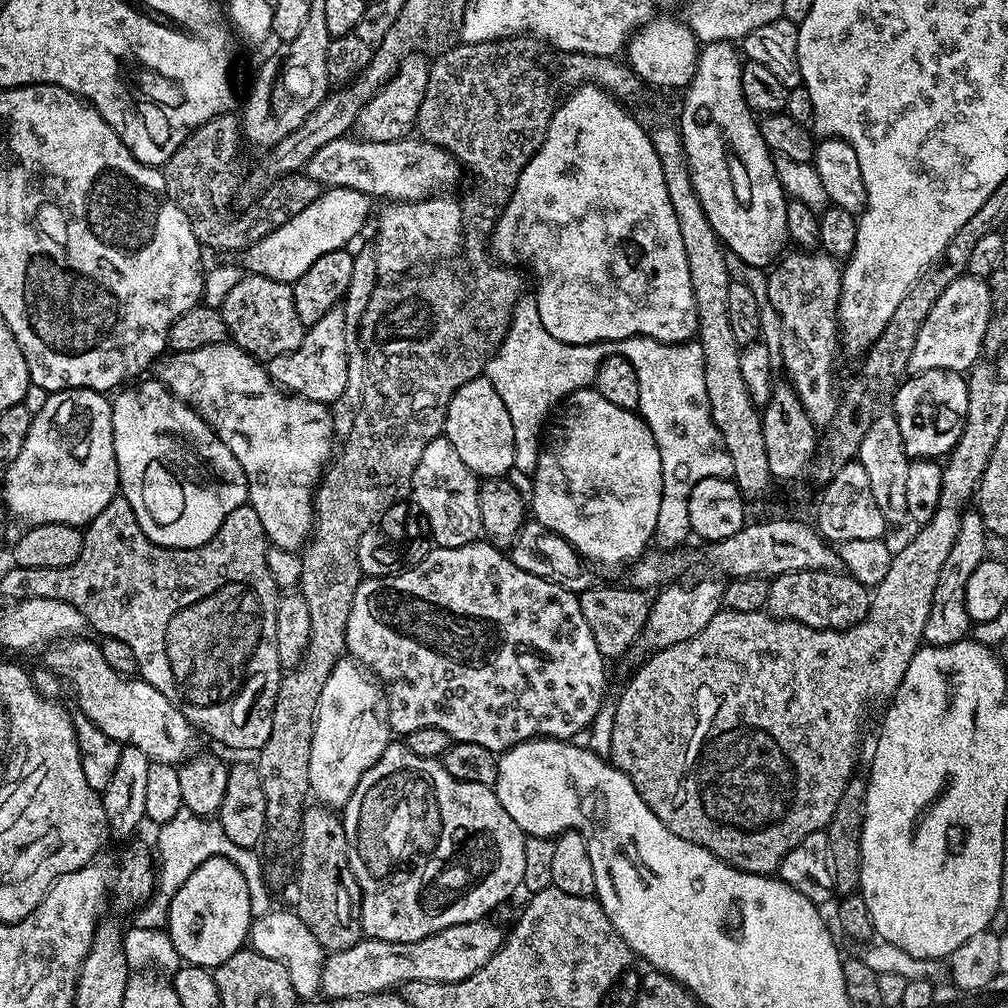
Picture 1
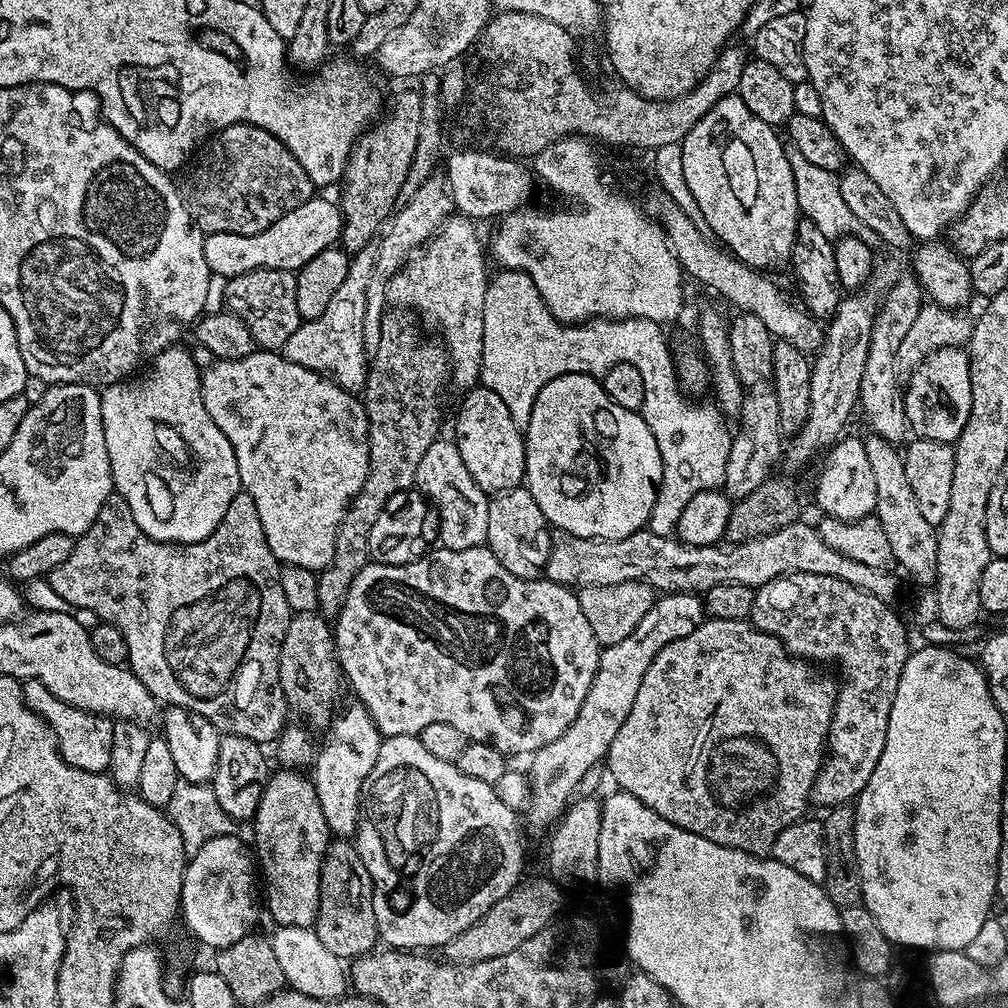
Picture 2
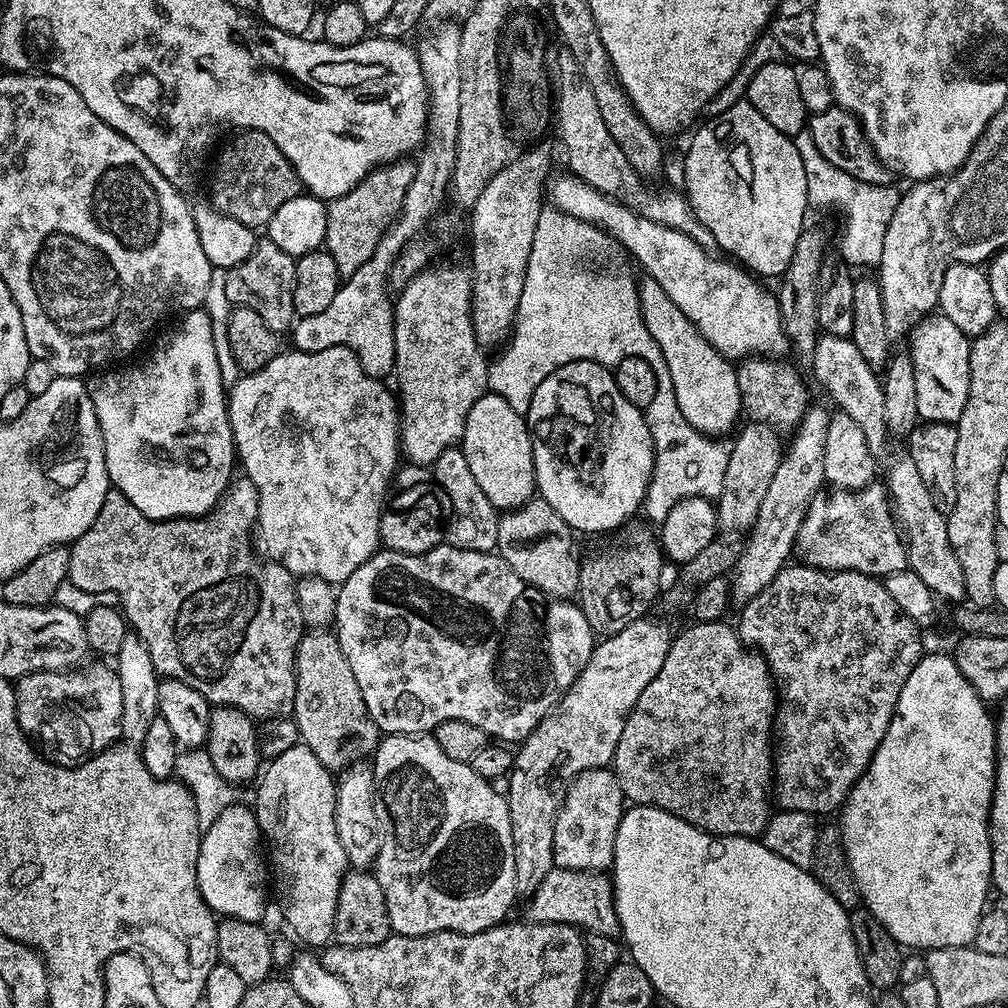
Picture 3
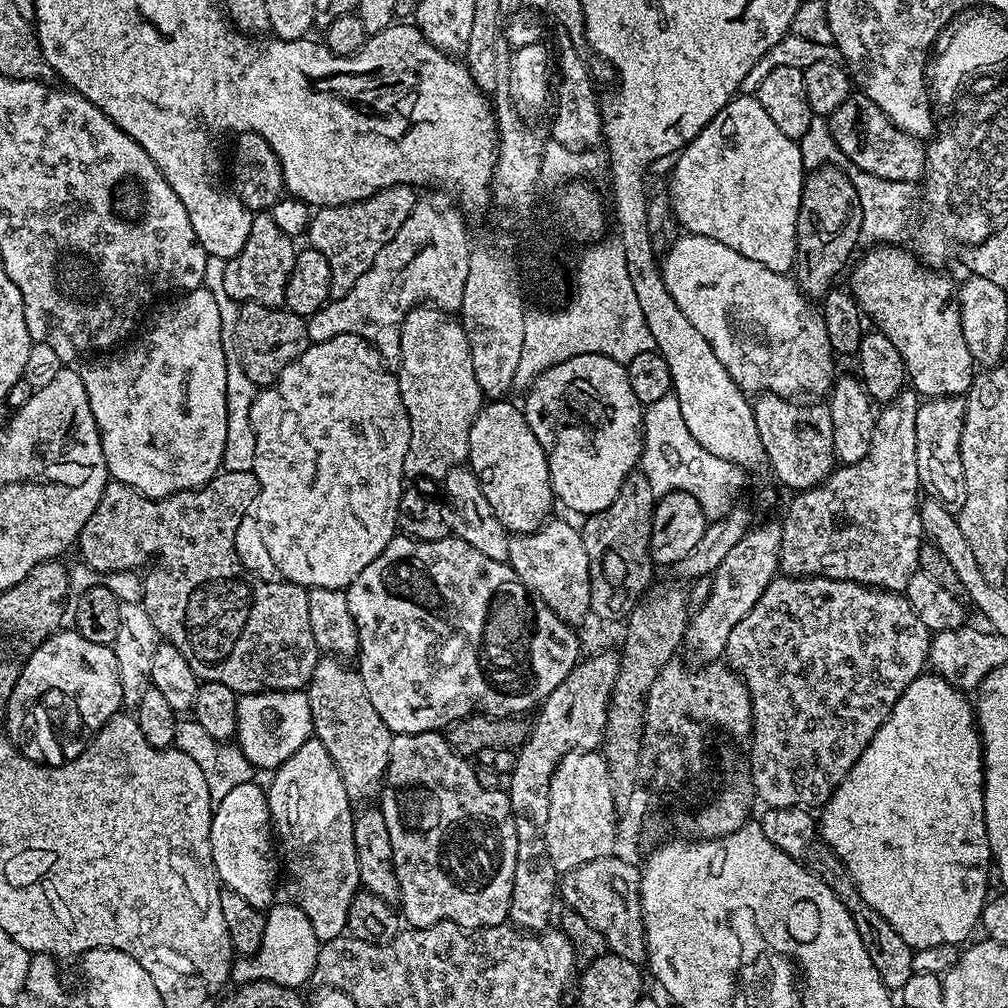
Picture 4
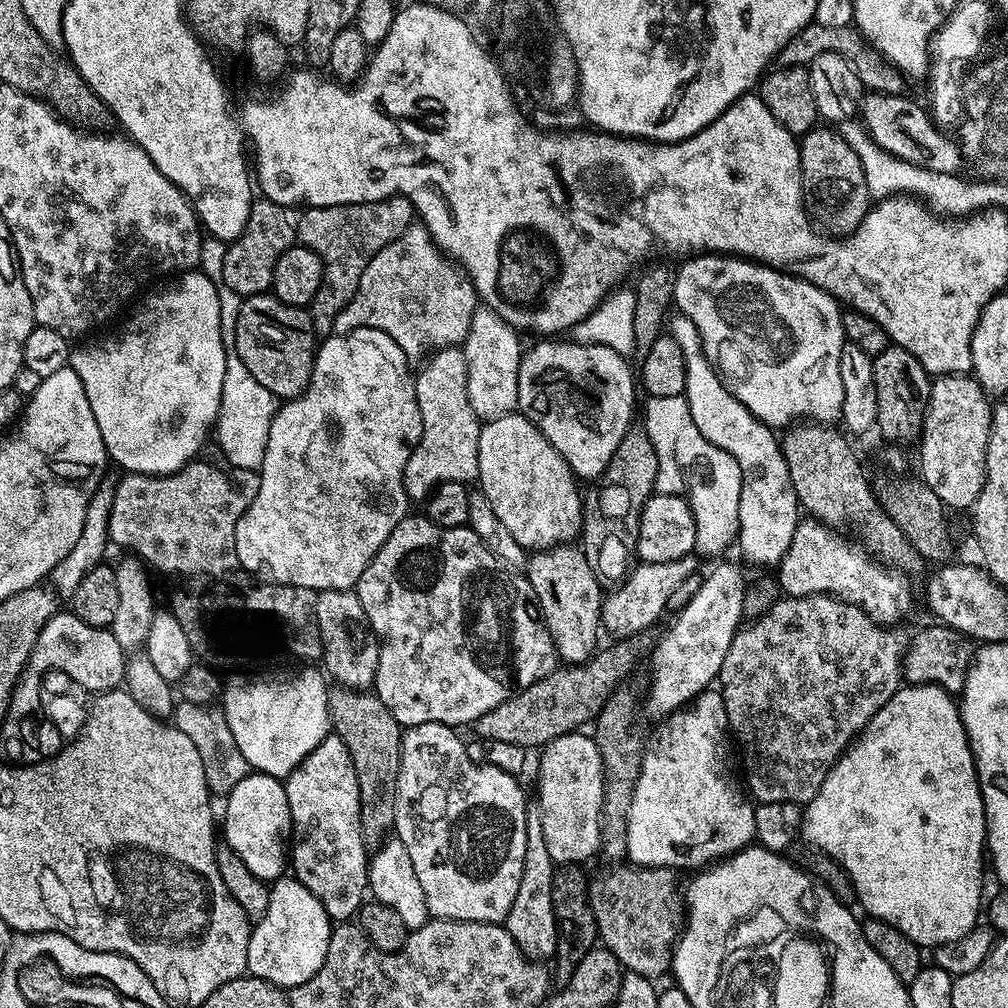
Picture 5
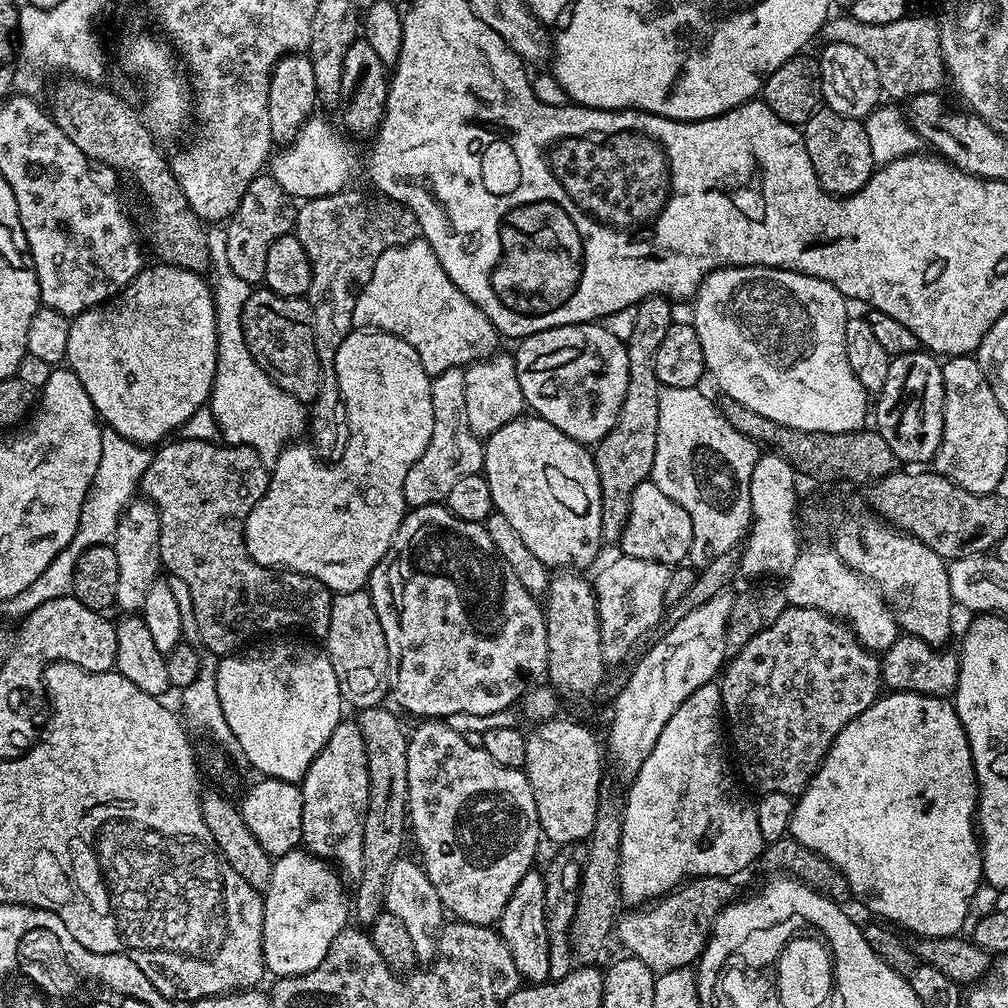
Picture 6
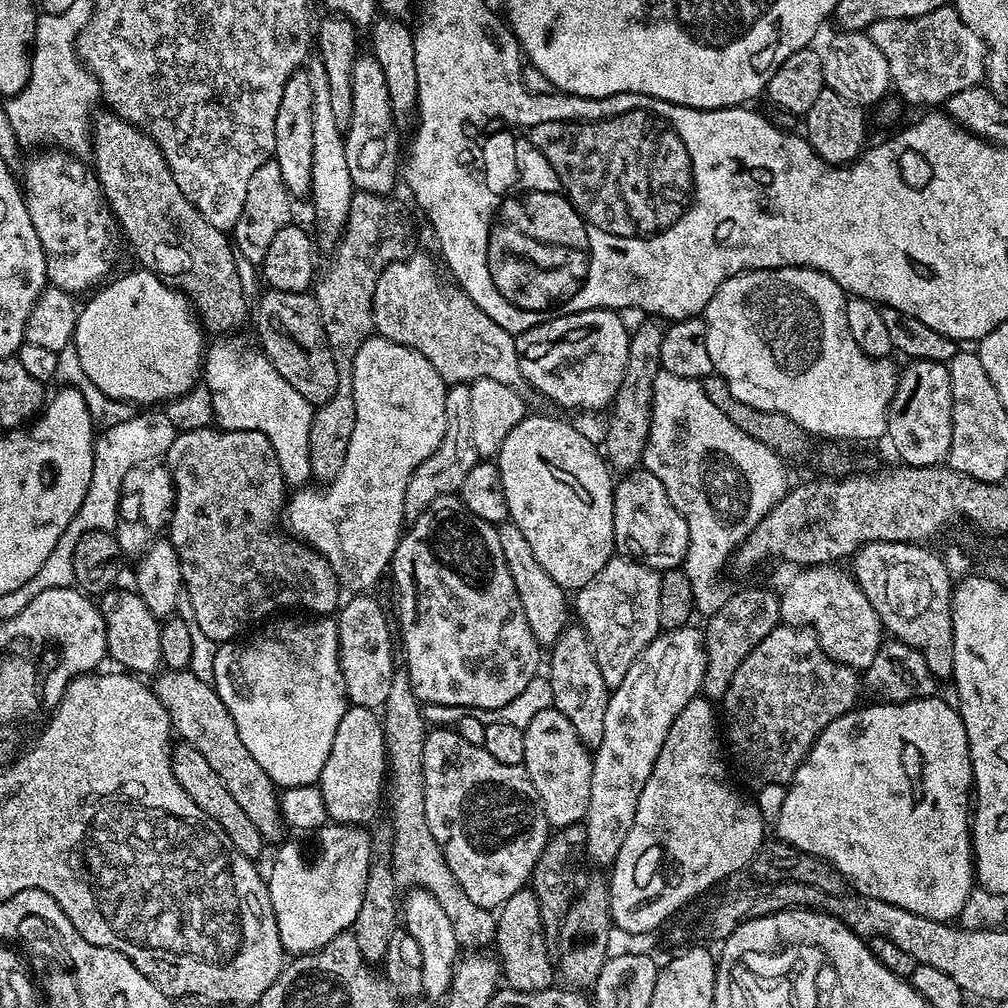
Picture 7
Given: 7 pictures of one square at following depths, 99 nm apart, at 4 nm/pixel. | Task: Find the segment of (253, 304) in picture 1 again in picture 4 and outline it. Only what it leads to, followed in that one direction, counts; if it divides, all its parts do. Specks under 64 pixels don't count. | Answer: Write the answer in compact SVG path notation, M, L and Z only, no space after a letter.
M253 215L246 224L242 250L224 262L222 283L226 285L226 294L245 304L281 307L286 294L286 282L290 280L290 270L294 270L294 258L298 251L295 242L291 235L283 232L275 215Z

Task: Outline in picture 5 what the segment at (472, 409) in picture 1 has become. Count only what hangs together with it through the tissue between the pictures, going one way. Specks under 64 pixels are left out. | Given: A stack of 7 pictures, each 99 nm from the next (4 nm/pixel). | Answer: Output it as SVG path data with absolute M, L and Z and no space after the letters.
M511 414L481 423L478 434L478 488L502 526L525 550L552 548L581 535L581 485L571 466L526 417Z

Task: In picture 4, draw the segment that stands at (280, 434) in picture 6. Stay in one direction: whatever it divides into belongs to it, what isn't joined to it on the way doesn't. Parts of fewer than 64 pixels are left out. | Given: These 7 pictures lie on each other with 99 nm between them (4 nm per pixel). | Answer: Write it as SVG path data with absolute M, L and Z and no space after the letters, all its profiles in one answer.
M209 256L206 262L206 274L204 275L203 287L214 294L214 302L218 302L218 318L222 318L222 334L228 338L224 342L226 354L226 450L222 465L225 472L251 472L254 466L254 426L250 426L250 410L258 391L257 385L246 378L246 370L242 370L242 362L238 358L235 337L238 326L238 314L240 304L230 294L226 294L226 285L222 283L224 262L217 256Z

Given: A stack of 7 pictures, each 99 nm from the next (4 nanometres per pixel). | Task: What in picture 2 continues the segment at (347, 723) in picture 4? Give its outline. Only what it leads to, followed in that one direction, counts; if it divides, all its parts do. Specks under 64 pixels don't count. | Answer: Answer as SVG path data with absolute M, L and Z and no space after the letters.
M319 611L297 612L293 615L290 626L286 630L286 638L282 638L280 657L278 658L278 678L284 691L284 697L288 699L289 709L295 715L297 712L300 716L308 716L306 724L309 729L324 727L327 729L333 723L334 713L337 711L336 699L340 696L340 684L342 688L342 673L340 661L336 658L333 629L330 627L329 621Z

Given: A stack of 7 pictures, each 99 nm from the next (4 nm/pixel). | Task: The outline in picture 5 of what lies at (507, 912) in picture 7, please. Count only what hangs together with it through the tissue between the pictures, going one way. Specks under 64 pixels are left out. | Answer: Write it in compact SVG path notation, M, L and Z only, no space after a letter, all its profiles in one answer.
M529 811L526 822L526 858L522 862L522 882L518 882L518 894L514 894L514 906L502 921L504 929L514 938L518 950L533 962L548 962L556 954L556 919L554 918L554 874L557 865L552 863L550 850L546 850L546 838L542 838L542 822L539 811Z

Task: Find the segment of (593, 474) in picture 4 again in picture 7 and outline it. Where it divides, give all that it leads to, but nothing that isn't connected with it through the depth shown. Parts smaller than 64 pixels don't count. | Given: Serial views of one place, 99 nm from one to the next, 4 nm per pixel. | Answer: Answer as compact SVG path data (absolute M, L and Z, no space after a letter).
M611 308L555 316L516 336L518 366L525 382L541 397L564 408L607 409L626 370L629 335L619 311Z

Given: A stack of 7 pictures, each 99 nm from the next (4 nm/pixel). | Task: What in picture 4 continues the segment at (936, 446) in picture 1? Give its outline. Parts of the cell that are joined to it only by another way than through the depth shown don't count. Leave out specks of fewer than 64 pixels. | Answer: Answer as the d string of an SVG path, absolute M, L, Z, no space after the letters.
M872 246L867 249L868 253L861 258L860 261L853 263L850 268L852 272L852 285L850 291L852 297L858 302L861 313L869 321L873 320L875 327L882 334L886 334L886 338L890 338L890 342L894 342L894 350L898 350L898 354L902 354L902 362L904 363L904 370L907 379L910 381L911 387L915 389L921 397L924 398L943 398L946 396L963 397L968 389L972 387L974 379L974 361L970 350L966 346L966 338L962 338L962 322L960 321L960 305L954 299L954 284L952 288L952 280L948 276L935 276L935 271L929 270L923 263L918 262L917 257L911 251L903 252L900 246Z

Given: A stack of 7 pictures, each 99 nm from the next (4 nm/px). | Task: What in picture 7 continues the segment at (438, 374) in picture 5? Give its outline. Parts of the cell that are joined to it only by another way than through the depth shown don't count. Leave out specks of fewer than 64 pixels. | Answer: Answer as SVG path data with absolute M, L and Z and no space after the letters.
M454 384L448 388L446 434L442 438L438 450L434 450L434 454L430 454L430 458L426 458L426 462L422 462L422 466L418 466L414 470L414 474L410 474L410 482L406 482L405 521L417 520L430 506L430 502L434 502L434 498L459 493L466 474L470 474L470 470L474 470L474 466L478 462L478 455L471 437L470 394L470 387L466 384Z

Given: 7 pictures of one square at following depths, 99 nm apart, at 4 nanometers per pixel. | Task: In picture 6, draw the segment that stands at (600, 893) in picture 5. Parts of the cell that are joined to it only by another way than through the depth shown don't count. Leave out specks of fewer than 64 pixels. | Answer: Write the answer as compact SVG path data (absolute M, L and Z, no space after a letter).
M725 876L693 877L650 905L627 909L615 923L615 937L629 955L638 957L653 973L687 968L704 952L717 914L737 897L733 884Z

